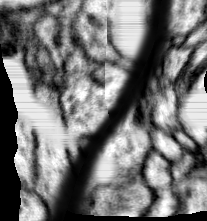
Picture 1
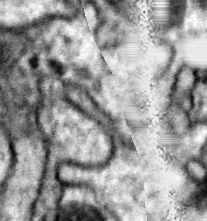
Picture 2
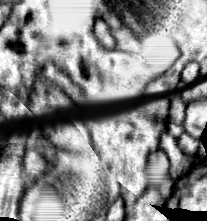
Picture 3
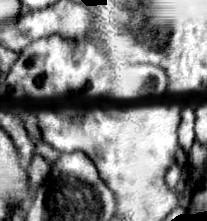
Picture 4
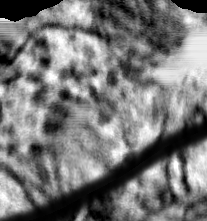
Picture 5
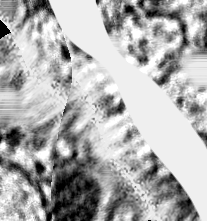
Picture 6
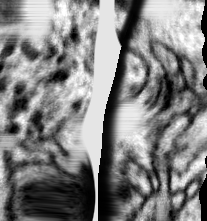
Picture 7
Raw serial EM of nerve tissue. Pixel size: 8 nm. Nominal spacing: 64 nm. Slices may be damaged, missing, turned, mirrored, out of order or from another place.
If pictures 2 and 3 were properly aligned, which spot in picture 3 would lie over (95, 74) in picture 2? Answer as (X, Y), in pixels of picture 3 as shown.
(81, 53)

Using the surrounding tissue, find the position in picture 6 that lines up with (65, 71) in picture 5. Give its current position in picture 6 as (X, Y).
(57, 55)

